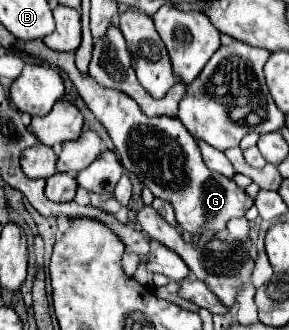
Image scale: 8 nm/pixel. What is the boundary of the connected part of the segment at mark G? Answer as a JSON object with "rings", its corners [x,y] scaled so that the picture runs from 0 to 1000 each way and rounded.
{"rings":[[[62,121],[55,139],[125,170],[138,164],[145,182],[215,206],[242,230],[277,297],[325,339],[325,352],[353,370],[374,412],[388,418],[422,503],[457,533],[478,533],[478,545],[540,600],[588,606],[609,642],[616,691],[644,715],[657,721],[699,715],[720,691],[720,703],[734,703],[740,721],[761,721],[768,697],[782,691],[782,673],[796,661],[837,661],[851,636],[879,618],[879,606],[851,588],[844,570],[817,564],[796,539],[713,509],[678,424],[657,412],[657,400],[637,388],[637,376],[616,358],[505,352],[478,327],[478,315],[436,285],[422,285],[415,273],[353,267],[311,224],[284,224],[256,194],[249,158],[180,158],[145,127],[69,127]]]}

